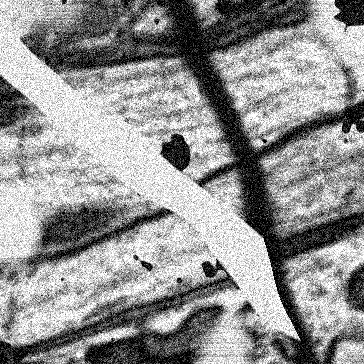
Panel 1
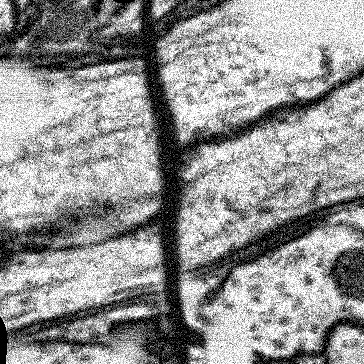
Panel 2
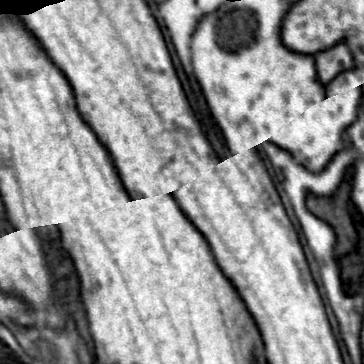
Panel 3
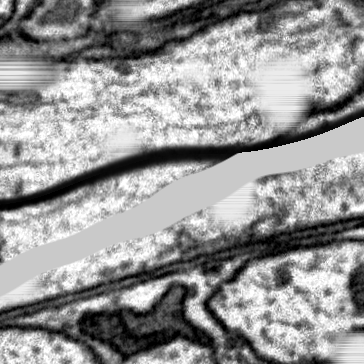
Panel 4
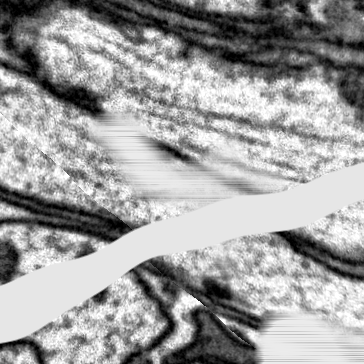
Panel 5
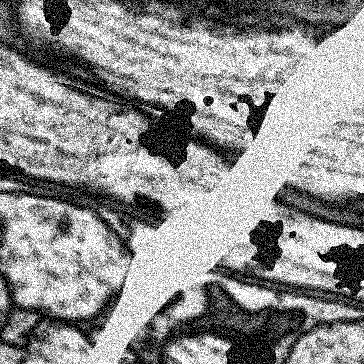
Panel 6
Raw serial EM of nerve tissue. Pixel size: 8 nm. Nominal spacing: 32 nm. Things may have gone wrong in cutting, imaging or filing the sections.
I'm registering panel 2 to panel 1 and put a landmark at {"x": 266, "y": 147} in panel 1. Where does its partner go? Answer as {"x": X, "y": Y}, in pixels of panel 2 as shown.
{"x": 252, "y": 121}

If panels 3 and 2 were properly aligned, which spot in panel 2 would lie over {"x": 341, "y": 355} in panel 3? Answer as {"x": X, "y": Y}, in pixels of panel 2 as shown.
{"x": 41, "y": 322}

